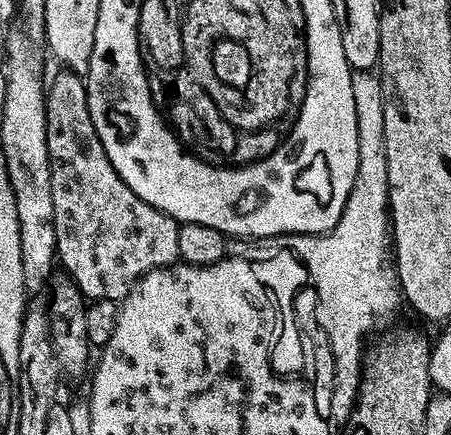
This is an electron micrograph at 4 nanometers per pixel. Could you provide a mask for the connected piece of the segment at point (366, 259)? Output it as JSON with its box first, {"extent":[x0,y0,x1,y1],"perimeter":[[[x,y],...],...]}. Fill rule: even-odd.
{"extent":[228,72,402,416],"perimeter":[[[372,72],[353,73],[352,79],[354,108],[358,108],[360,167],[354,180],[354,192],[350,192],[350,200],[346,200],[342,220],[338,220],[329,234],[284,234],[280,238],[232,240],[228,243],[229,258],[264,262],[278,252],[287,252],[298,256],[307,268],[311,285],[314,290],[316,286],[316,294],[320,297],[320,328],[326,335],[336,364],[336,408],[344,416],[351,415],[360,397],[366,357],[364,341],[368,333],[379,324],[380,318],[394,313],[400,302],[402,304],[398,278],[390,261],[390,164],[386,156],[384,83]]]}

